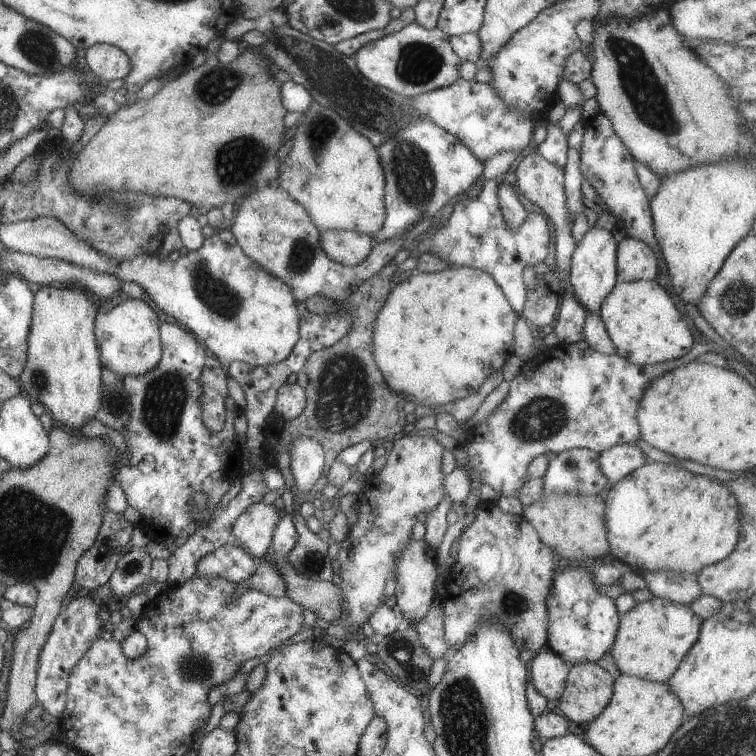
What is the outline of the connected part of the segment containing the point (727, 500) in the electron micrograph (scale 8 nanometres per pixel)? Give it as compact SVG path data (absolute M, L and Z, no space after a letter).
M646 462L610 485L603 494L606 503L606 530L610 553L616 563L635 572L672 570L697 574L726 556L738 542L740 504L723 482L710 476L693 474L680 466L664 462Z

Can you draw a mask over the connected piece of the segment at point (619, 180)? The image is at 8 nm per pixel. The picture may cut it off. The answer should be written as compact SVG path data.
M600 113L584 122L584 134L580 152L580 172L594 188L598 198L608 206L612 217L618 218L621 229L627 236L642 240L660 258L663 254L654 234L653 218L651 213L651 198L639 182L634 158L624 146L624 142L616 136L610 119Z

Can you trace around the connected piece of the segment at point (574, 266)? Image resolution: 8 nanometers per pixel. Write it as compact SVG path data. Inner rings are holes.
M593 225L585 236L577 243L571 260L570 283L574 287L575 297L578 302L592 314L601 316L602 304L606 296L612 292L617 279L617 246L614 234L605 228Z

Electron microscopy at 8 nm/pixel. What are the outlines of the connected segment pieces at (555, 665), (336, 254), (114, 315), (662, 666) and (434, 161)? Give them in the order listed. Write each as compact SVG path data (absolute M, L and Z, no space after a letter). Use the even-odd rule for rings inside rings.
M549 648L547 652L535 654L528 669L530 670L528 681L555 705L566 688L566 678L570 672L568 663Z
M324 230L320 233L322 250L344 266L356 266L370 254L372 236L346 230Z
M129 298L108 312L96 312L94 334L100 350L101 366L114 372L120 379L140 376L156 368L163 352L160 336L163 319L148 303L138 298Z
M660 597L637 603L619 620L616 640L610 648L620 674L652 682L667 682L700 636L703 620L689 606Z
M430 120L412 122L382 142L377 150L386 182L386 220L375 233L378 243L403 236L424 218L445 214L455 200L466 195L484 168L468 146Z

